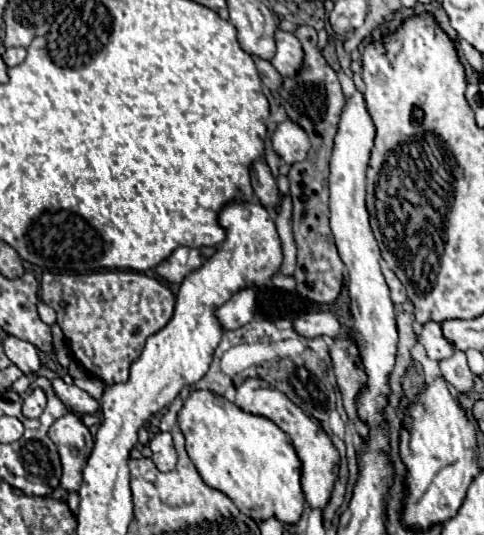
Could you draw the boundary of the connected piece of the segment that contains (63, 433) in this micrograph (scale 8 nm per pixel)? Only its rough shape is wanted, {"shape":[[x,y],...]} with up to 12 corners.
{"shape":[[79,416],[49,426],[61,456],[61,486],[79,490],[93,436]]}

